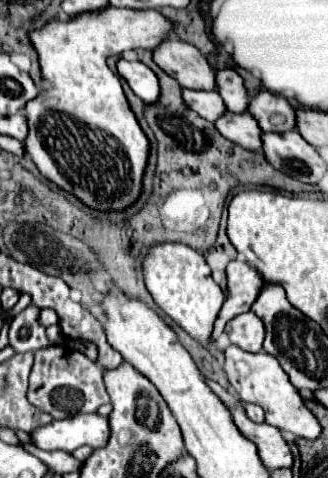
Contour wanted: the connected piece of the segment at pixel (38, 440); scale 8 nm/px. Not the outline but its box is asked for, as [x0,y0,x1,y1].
[31,414,109,452]

